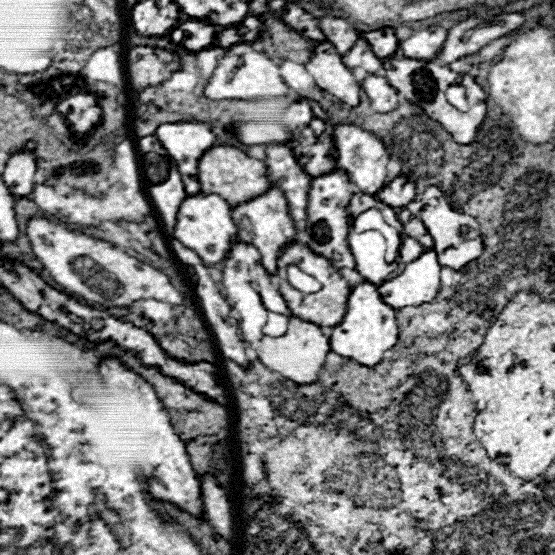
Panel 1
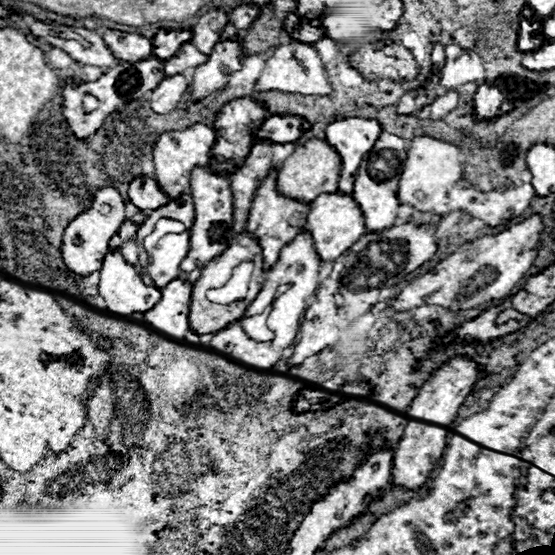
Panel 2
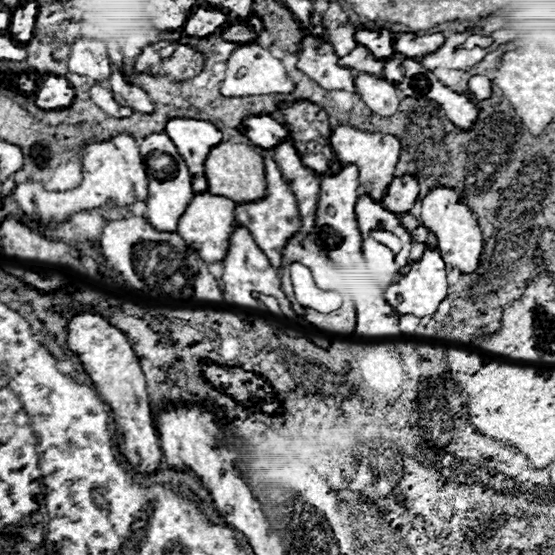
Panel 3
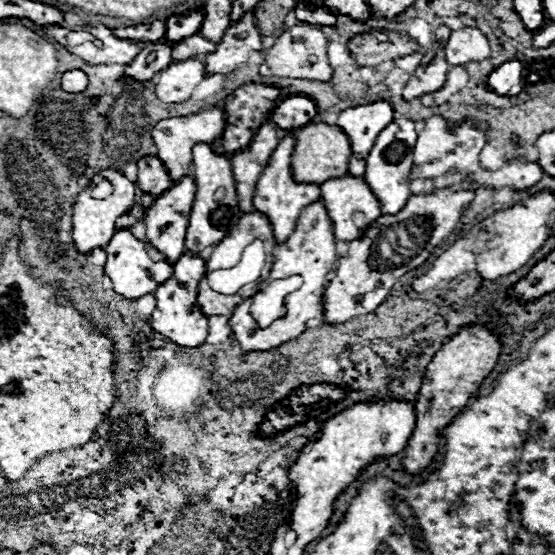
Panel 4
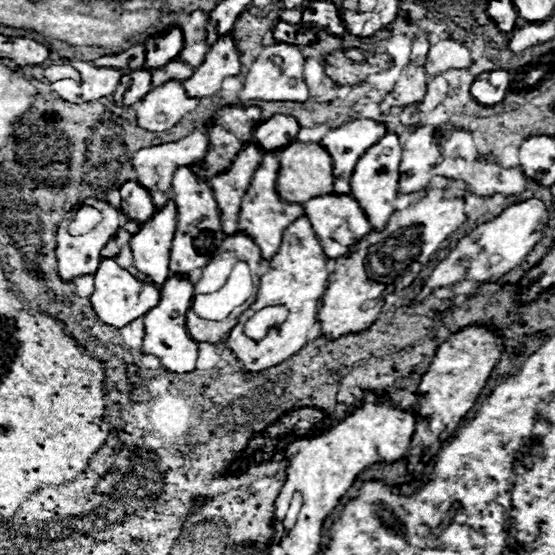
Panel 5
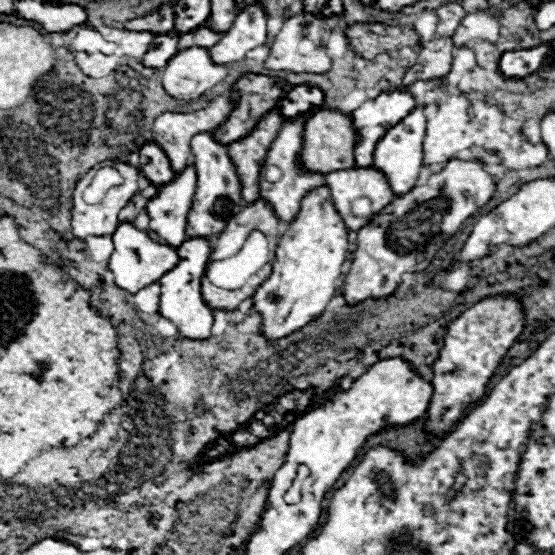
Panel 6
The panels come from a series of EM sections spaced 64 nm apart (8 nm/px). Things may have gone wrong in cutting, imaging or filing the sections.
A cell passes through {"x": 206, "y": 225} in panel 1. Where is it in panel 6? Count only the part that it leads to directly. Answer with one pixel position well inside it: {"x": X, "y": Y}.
{"x": 346, "y": 186}

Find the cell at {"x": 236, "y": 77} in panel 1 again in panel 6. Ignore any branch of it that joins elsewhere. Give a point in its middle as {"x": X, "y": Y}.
{"x": 287, "y": 55}

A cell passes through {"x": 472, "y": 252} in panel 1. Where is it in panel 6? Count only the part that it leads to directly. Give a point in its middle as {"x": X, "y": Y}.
{"x": 88, "y": 220}

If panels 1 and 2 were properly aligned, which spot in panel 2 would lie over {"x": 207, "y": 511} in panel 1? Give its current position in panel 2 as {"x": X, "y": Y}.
{"x": 376, "y": 508}

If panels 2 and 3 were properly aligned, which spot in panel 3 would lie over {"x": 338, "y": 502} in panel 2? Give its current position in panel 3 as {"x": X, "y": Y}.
{"x": 222, "y": 500}

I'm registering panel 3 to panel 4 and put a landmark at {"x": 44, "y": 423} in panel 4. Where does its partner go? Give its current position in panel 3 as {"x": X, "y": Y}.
{"x": 513, "y": 408}

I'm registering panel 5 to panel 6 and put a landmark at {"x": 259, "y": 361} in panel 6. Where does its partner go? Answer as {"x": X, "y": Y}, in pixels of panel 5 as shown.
{"x": 249, "y": 388}

